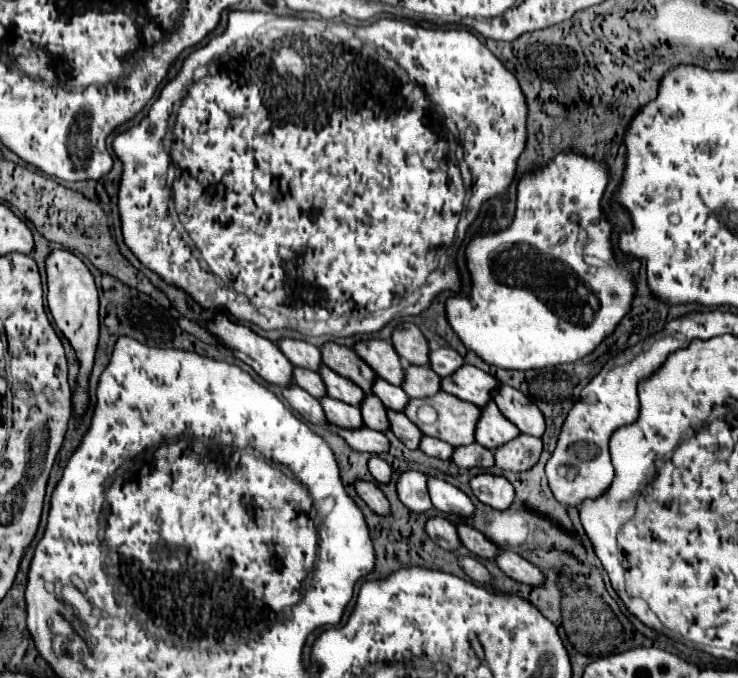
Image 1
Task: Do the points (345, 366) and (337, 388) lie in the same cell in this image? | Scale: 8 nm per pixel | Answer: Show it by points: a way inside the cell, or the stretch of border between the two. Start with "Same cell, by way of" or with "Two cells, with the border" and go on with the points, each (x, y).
Two cells, with the border (323, 365), (328, 366), (328, 368), (331, 368), (345, 379), (351, 380), (357, 387), (361, 388), (361, 391), (364, 391), (365, 395)

